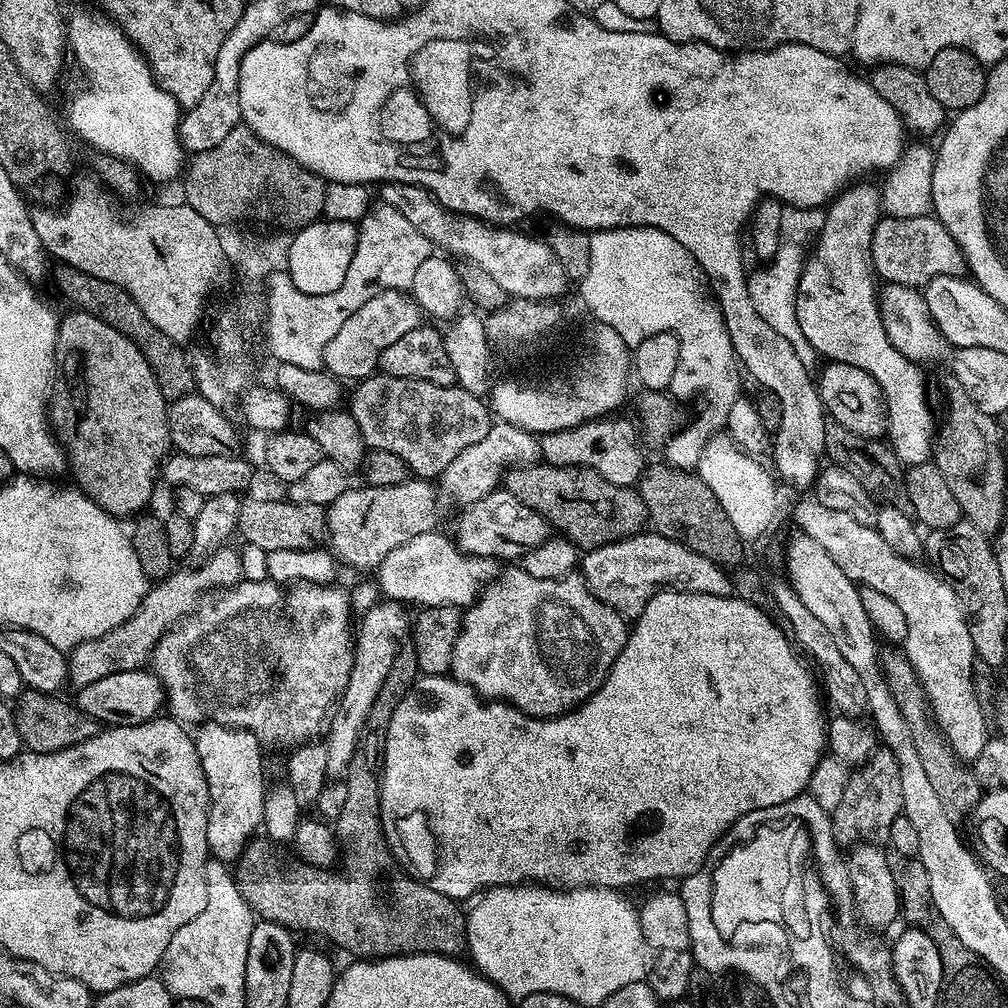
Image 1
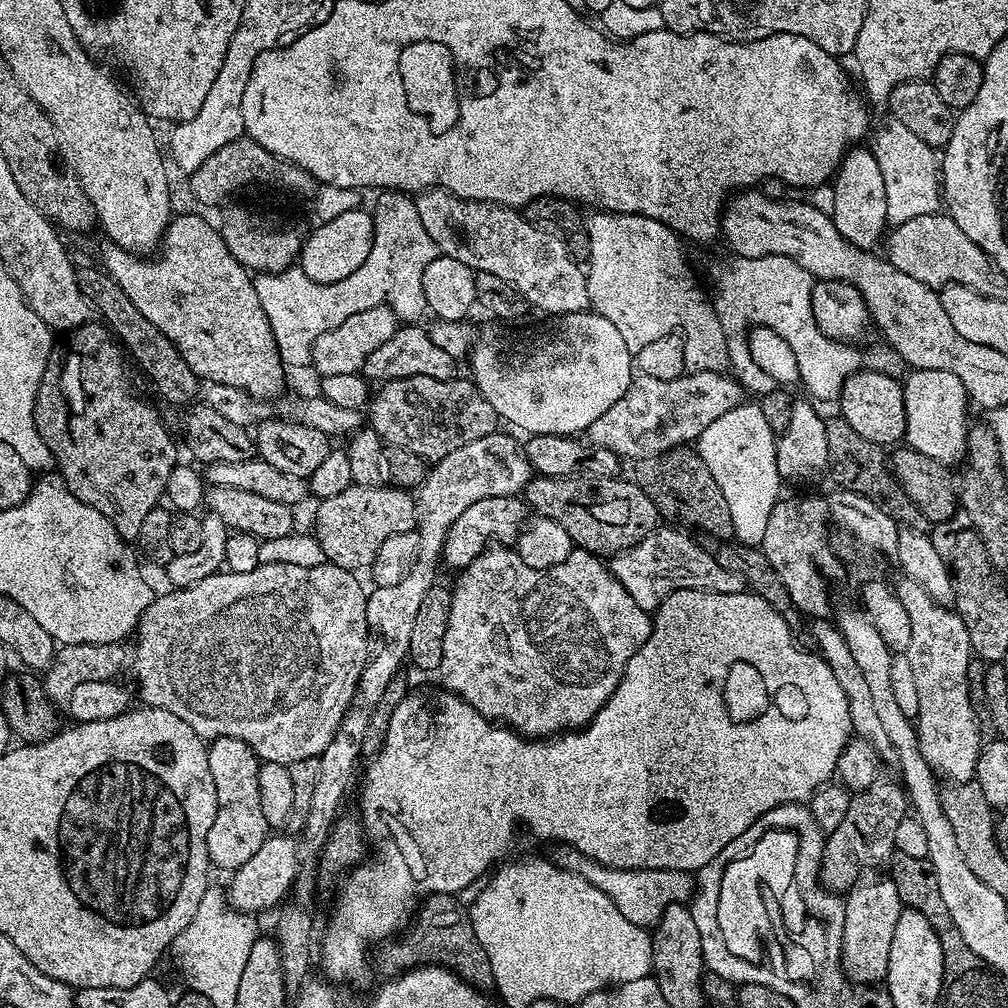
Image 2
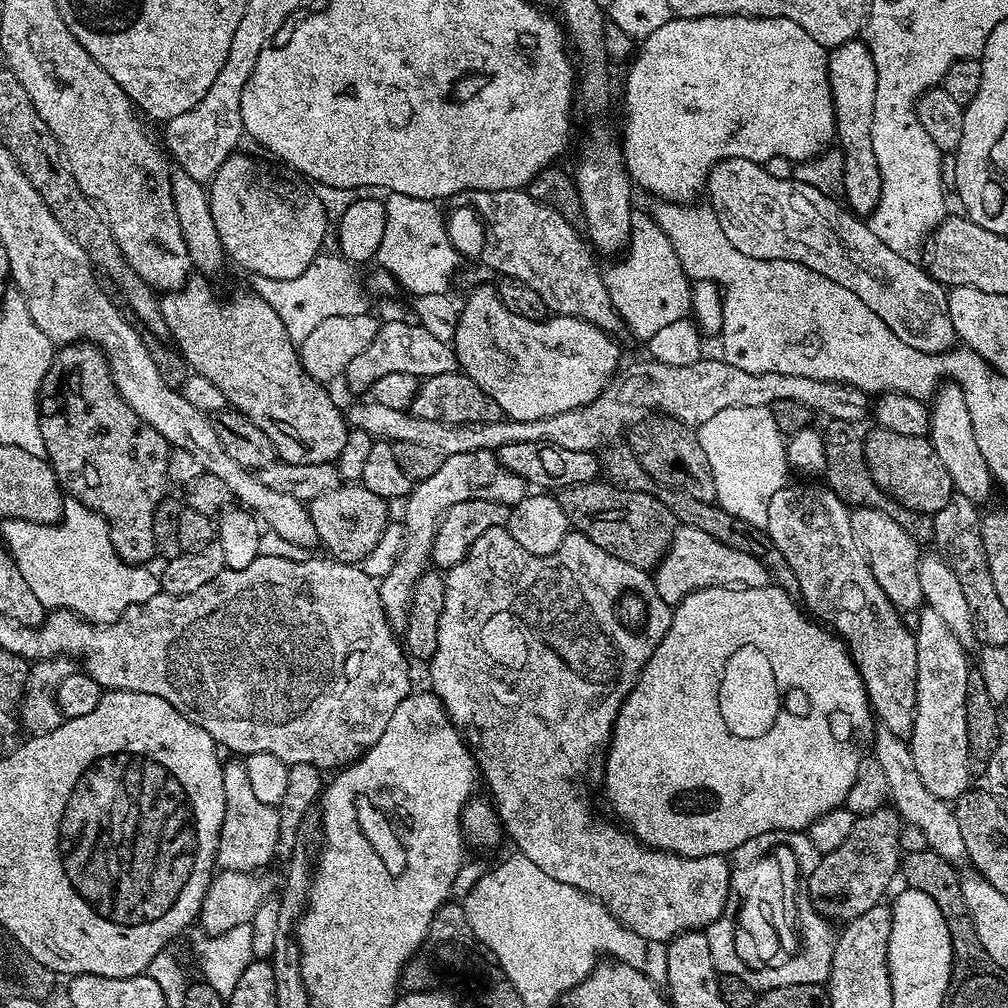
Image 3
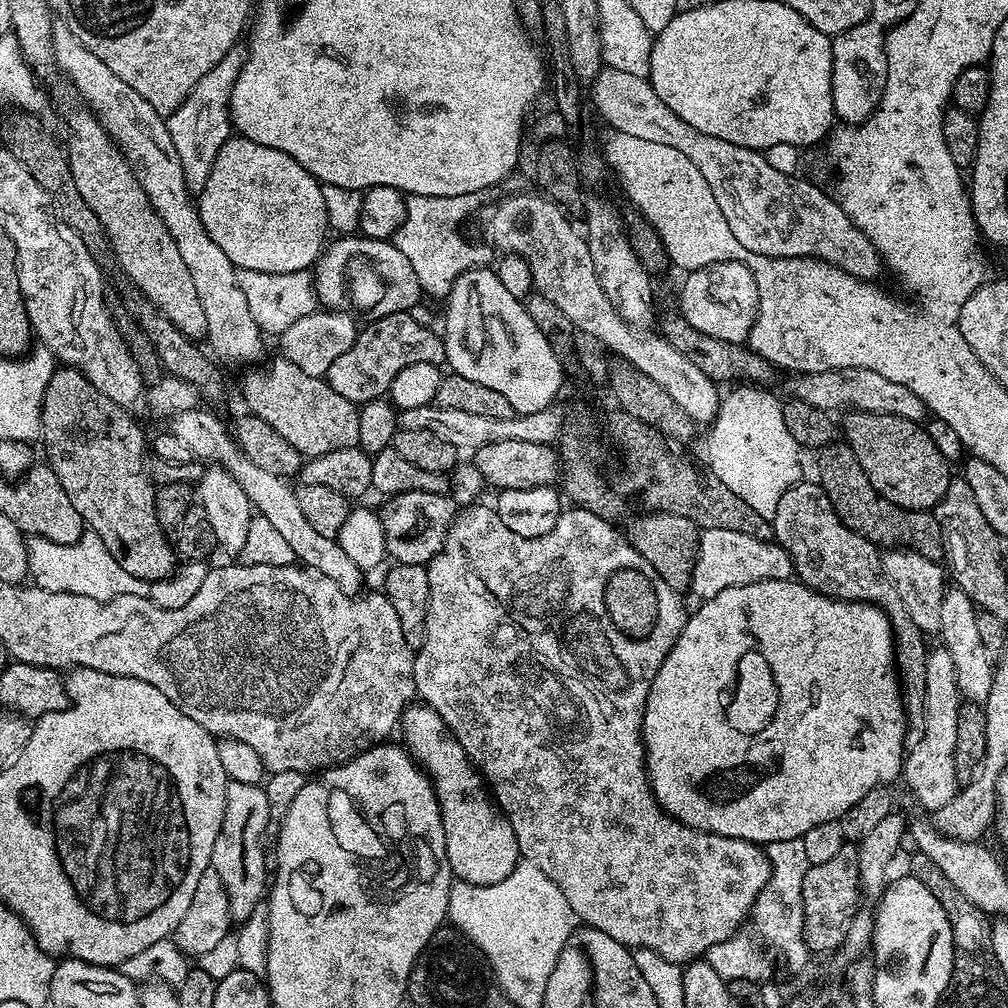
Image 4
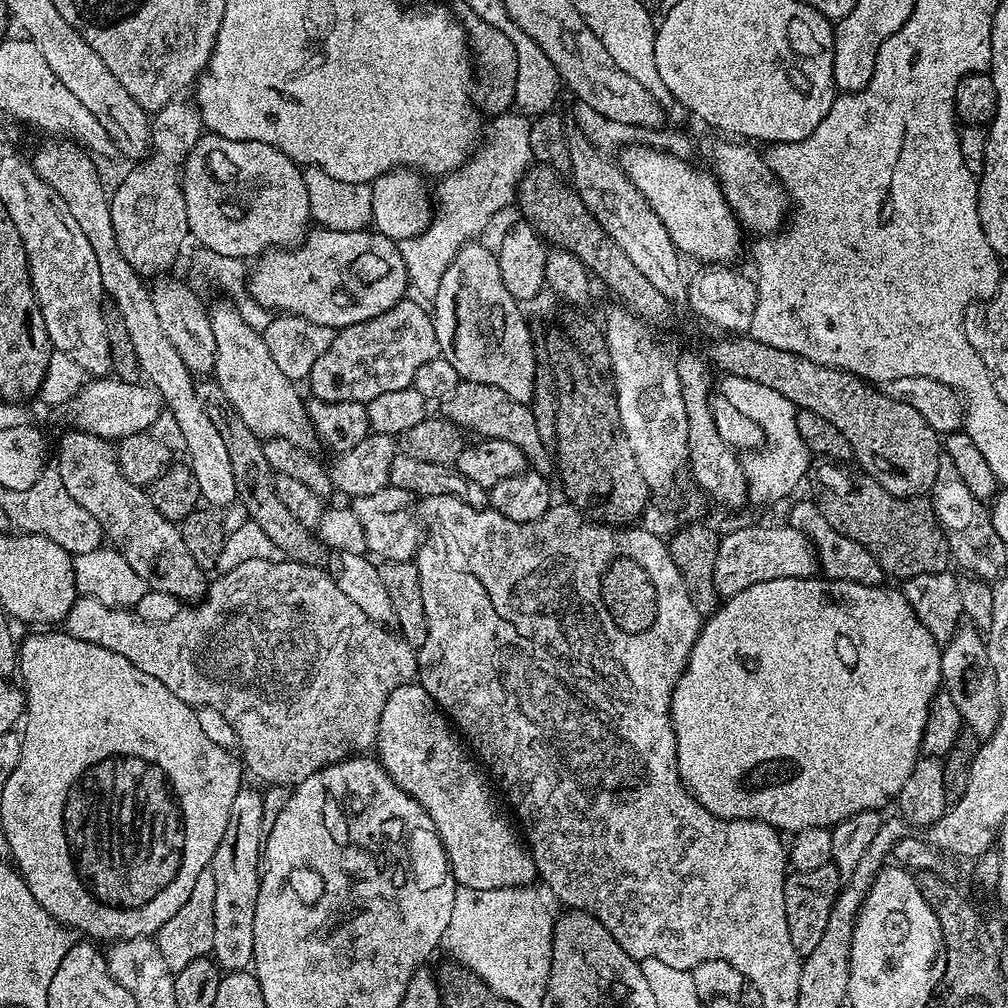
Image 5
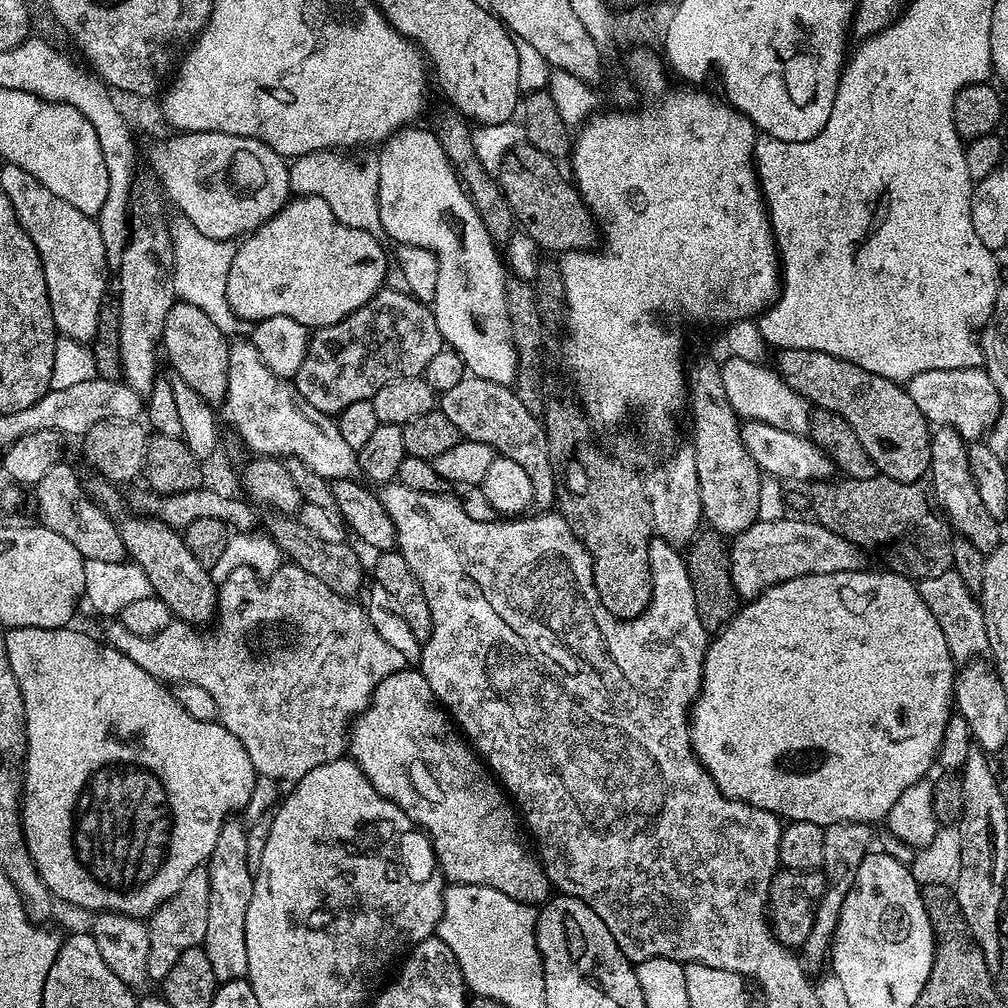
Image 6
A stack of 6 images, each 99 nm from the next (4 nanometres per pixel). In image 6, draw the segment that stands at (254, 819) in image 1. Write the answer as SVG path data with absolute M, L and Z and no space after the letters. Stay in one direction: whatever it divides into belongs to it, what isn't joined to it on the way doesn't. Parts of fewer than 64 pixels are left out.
M236 818L229 819L218 836L212 855L206 861L210 882L210 906L206 918L206 938L203 950L214 966L217 981L243 980L247 977L246 966L246 910L250 906L254 877L247 870L248 829Z

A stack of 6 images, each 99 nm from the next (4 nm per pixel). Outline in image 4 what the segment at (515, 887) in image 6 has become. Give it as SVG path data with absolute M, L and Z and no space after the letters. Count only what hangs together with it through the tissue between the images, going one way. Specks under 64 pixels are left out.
M413 702L400 717L403 747L424 769L436 790L446 834L446 854L452 875L468 884L493 884L510 875L522 857L514 830L494 803L485 781L446 723L429 704Z

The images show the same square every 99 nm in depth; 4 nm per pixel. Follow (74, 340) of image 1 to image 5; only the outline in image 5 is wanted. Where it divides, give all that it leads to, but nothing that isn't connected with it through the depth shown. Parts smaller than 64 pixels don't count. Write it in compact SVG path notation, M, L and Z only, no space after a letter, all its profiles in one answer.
M75 430L65 431L60 440L60 465L58 471L66 494L94 514L105 541L120 555L126 558L130 570L142 578L145 589L174 594L182 602L199 602L208 593L210 576L205 569L194 562L186 542L182 542L179 527L166 519L150 502L147 491L132 485L123 476L116 460L116 448L103 436Z

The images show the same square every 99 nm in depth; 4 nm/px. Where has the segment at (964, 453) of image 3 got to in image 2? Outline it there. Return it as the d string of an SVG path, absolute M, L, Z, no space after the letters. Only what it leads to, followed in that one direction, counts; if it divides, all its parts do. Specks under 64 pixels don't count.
M912 370L909 373L909 376L905 375L902 380L906 414L904 440L907 447L918 450L918 454L926 454L926 458L934 458L940 464L959 465L963 461L964 453L968 451L968 392L962 386L962 382L958 382L958 378L949 372Z

